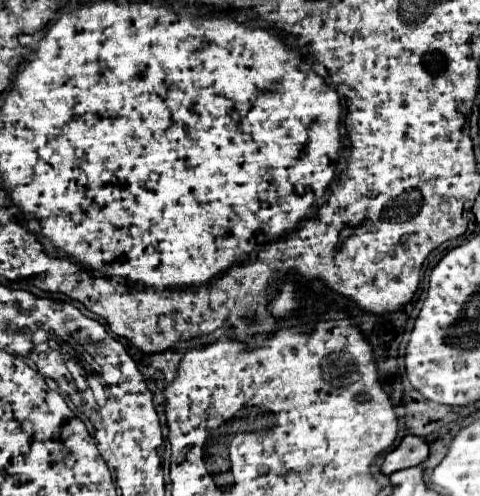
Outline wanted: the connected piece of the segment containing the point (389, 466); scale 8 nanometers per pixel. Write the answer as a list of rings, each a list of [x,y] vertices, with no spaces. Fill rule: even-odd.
[[[406,435],[404,441],[386,455],[380,473],[382,475],[392,475],[394,471],[402,471],[408,467],[416,467],[420,463],[424,463],[428,457],[428,445],[424,439],[414,437],[414,435]]]

